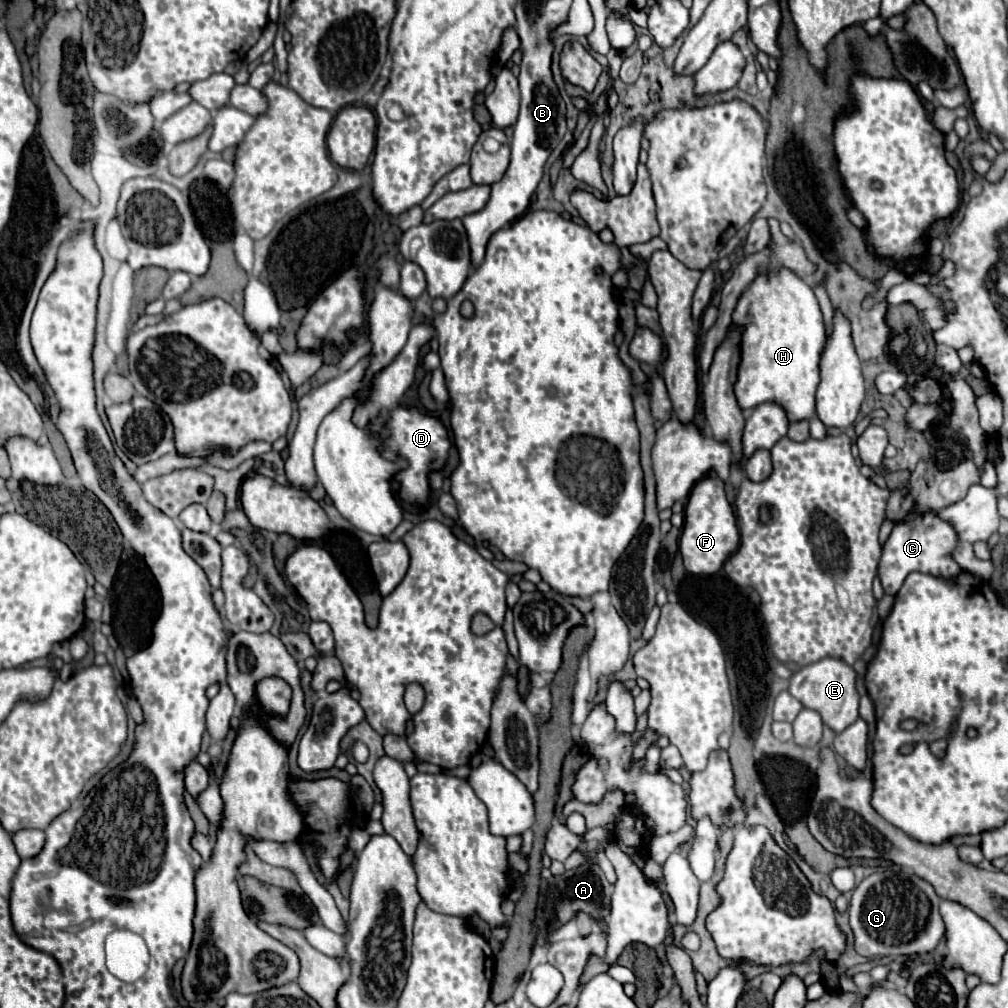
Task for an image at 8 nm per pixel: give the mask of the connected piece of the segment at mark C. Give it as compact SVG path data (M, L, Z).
M917 509L909 511L905 519L895 523L889 539L883 545L883 555L879 561L877 575L881 579L885 593L897 595L903 581L913 571L927 573L933 577L943 577L943 579L955 579L959 575L959 565L957 561L953 561L953 551L957 543L959 537L953 525L943 521L935 511L925 511L925 513L917 513Z

